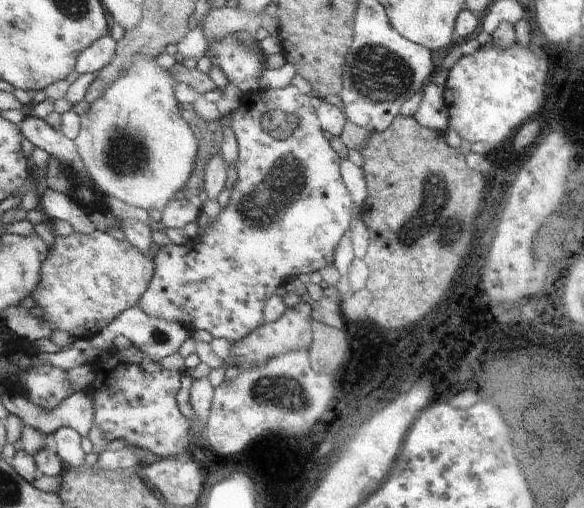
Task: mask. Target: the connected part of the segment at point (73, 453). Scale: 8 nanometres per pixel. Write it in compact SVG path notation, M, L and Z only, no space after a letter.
M72 427L60 428L51 436L54 450L67 468L86 465L86 452L82 450L82 440L84 438L80 432Z

